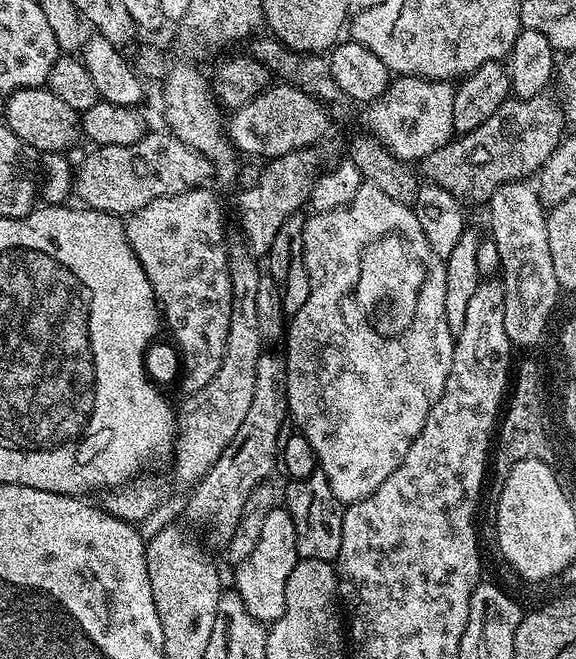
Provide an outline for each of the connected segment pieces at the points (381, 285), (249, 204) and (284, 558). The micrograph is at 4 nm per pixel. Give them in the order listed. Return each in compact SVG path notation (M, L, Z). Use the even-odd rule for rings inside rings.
M367 182L361 183L358 194L354 194L354 198L348 205L350 205L350 210L339 208L329 212L312 212L304 221L302 246L304 247L304 267L309 276L308 297L298 311L291 313L290 323L286 328L288 356L286 355L284 360L286 386L288 387L288 410L291 419L293 421L296 419L295 427L308 439L310 446L314 446L319 471L326 474L326 478L330 482L330 490L334 490L340 503L345 506L374 494L374 490L378 490L378 486L382 486L382 482L386 482L386 478L390 478L390 474L394 474L394 470L398 470L402 458L406 458L406 450L410 450L414 438L418 438L418 434L428 417L428 411L432 409L436 399L444 392L446 378L450 374L450 366L452 365L452 346L454 343L454 334L446 322L444 276L442 274L436 276L430 272L424 272L420 268L418 280L394 278L396 272L392 270L390 264L404 264L404 252L398 250L398 254L386 254L386 252L390 252L388 248L396 248L396 246L388 246L388 238L392 232L390 228L418 226L415 211L409 205L394 202L389 196L382 194L382 190L378 190L378 186ZM376 198L380 198L378 206L380 206L382 214L376 214ZM384 270L392 270L392 272L388 272L388 276L392 276L392 278L378 280L378 274L386 274Z
M320 146L290 150L280 157L269 159L260 169L258 182L243 189L240 196L240 220L244 223L247 243L269 246L286 218L297 215L307 205L314 182L325 171L324 152Z
M278 506L270 510L266 522L262 525L262 534L258 537L258 546L254 554L250 554L250 558L243 560L235 569L234 590L255 620L275 622L282 618L286 606L286 582L294 570L297 559L294 518L290 518L287 508Z

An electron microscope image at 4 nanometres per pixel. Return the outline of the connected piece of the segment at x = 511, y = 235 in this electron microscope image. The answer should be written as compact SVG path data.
M525 181L503 184L488 203L492 218L492 236L500 258L504 286L503 325L513 347L528 348L544 336L550 314L556 304L560 287L552 276L550 258L546 250L544 222L540 216L541 197Z

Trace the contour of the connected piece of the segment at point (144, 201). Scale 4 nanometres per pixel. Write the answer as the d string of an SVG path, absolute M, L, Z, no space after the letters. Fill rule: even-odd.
M167 130L161 132L149 131L133 145L102 145L93 147L93 152L81 162L80 168L74 172L74 196L83 207L93 208L95 212L109 212L112 216L127 218L132 213L142 210L154 198L166 198L179 192L189 192L191 188L198 188L209 183L208 179L214 176L211 162L202 152L196 152L186 142L172 135Z

